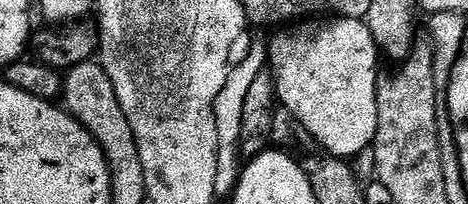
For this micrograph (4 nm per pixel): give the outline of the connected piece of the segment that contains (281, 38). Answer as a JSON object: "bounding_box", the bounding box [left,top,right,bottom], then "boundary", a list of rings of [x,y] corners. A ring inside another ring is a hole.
{"bounding_box":[269,19,381,159],"boundary":[[[307,19],[276,33],[269,41],[269,69],[275,74],[278,104],[288,109],[316,143],[334,157],[352,159],[362,149],[370,150],[377,131],[381,54],[366,20]]]}

